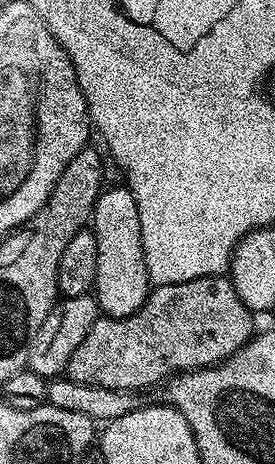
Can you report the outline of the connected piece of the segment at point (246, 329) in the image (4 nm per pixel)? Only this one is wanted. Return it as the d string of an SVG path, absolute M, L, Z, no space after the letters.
M231 277L199 278L158 286L149 289L147 300L142 304L142 308L138 308L136 314L125 318L97 317L90 332L86 332L78 348L74 348L74 356L70 356L66 374L75 382L98 388L141 392L140 390L148 390L151 386L159 387L177 374L217 366L231 354L238 352L238 348L242 348L254 336L252 318L253 311L249 310L248 305L238 296Z

